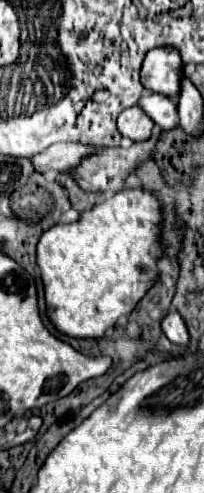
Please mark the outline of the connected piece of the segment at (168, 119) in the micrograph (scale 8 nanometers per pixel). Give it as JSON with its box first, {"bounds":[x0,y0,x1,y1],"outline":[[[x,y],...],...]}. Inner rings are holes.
{"bounds":[138,92,178,130],"outline":[[[144,92],[138,100],[138,106],[142,106],[142,110],[152,118],[152,122],[156,126],[160,126],[162,130],[166,128],[174,128],[178,124],[178,116],[174,110],[174,102],[168,100],[162,94],[154,94],[154,92]]]}

